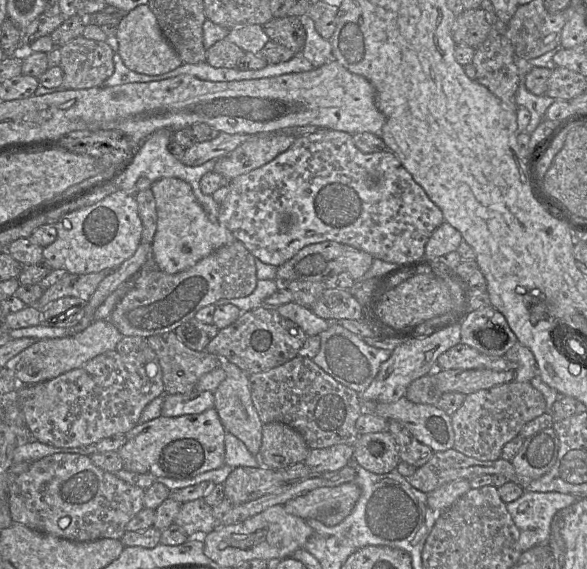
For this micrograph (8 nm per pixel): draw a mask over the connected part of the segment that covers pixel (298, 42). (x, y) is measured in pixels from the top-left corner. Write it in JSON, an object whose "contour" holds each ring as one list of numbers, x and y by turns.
{"contour":[[273,17,262,28,272,41,287,47,295,54,301,54,305,43,305,30,299,17]]}

